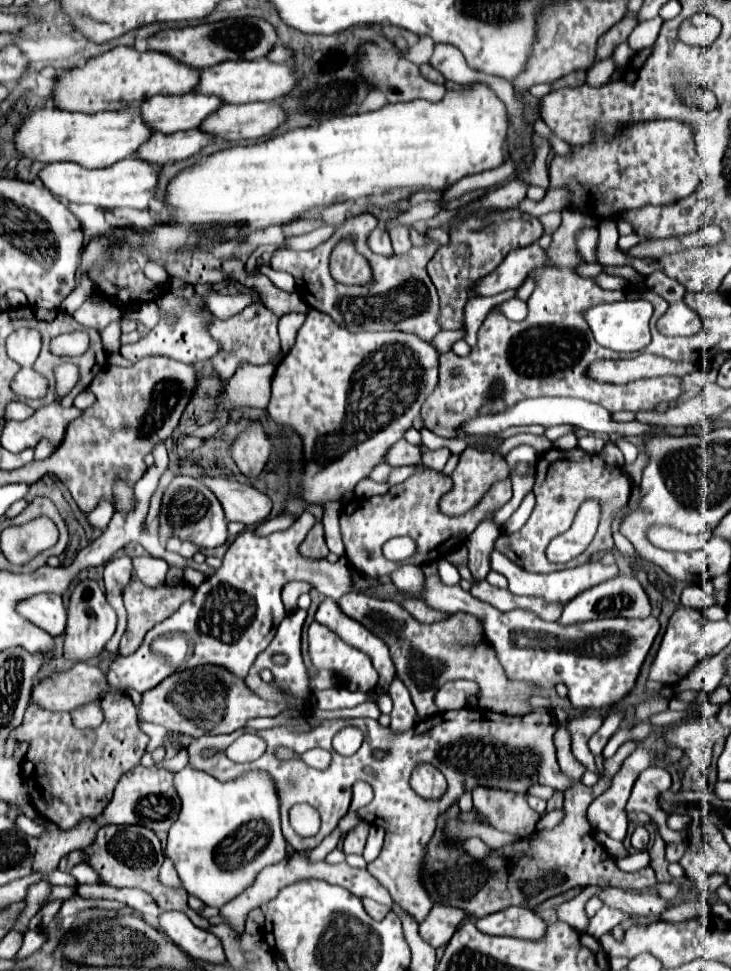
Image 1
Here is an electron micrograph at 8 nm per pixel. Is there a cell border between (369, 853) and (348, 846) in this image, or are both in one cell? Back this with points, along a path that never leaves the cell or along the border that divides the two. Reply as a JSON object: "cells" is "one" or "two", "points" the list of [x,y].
{"cells":"two","points":[[362,855],[368,838],[370,825]]}

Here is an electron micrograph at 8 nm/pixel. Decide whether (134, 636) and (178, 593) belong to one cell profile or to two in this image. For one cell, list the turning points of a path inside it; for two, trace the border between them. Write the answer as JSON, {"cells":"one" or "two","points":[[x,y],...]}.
{"cells":"one","points":[[157,616]]}

